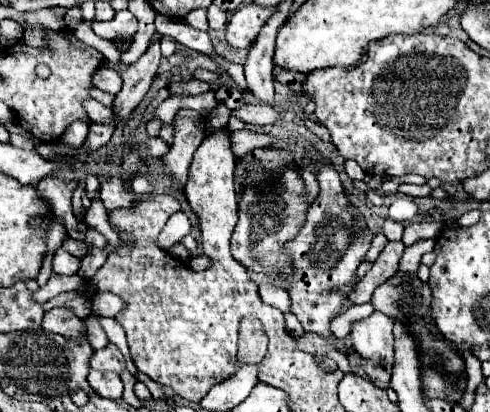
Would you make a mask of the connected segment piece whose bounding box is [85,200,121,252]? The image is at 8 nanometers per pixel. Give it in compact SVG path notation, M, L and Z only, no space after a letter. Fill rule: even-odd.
M95 200L95 202L91 204L89 212L85 214L85 222L87 222L91 228L95 228L95 230L99 230L101 234L105 234L105 238L109 240L109 242L107 242L107 248L109 248L111 252L117 252L117 248L121 246L121 240L119 240L117 232L109 226L109 222L107 222L107 210L105 210L105 206L103 206L99 200Z

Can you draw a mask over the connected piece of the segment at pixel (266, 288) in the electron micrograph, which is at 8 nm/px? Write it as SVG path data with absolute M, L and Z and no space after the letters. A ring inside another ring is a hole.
M263 284L261 286L261 298L263 302L279 308L283 314L291 312L291 300L289 300L289 294L287 290L279 288L279 286L273 286L273 284Z

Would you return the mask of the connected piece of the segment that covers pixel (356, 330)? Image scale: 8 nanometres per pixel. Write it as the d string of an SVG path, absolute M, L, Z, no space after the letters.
M373 312L367 318L355 320L351 324L351 348L371 362L395 364L395 338L393 338L393 320L383 312Z

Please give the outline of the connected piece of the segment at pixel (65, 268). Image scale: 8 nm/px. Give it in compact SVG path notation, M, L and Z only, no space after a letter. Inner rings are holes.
M59 246L55 252L53 252L53 274L77 274L79 270L79 260L75 256L71 256L63 246Z

